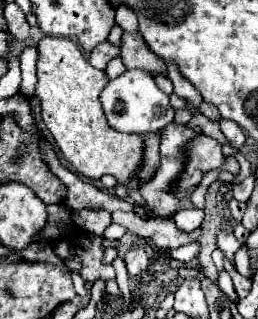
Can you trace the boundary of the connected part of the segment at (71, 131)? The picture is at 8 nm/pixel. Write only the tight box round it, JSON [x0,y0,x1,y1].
[34,35,144,183]

